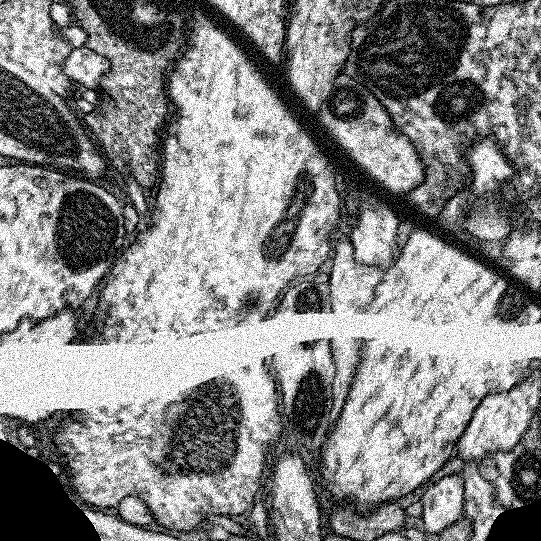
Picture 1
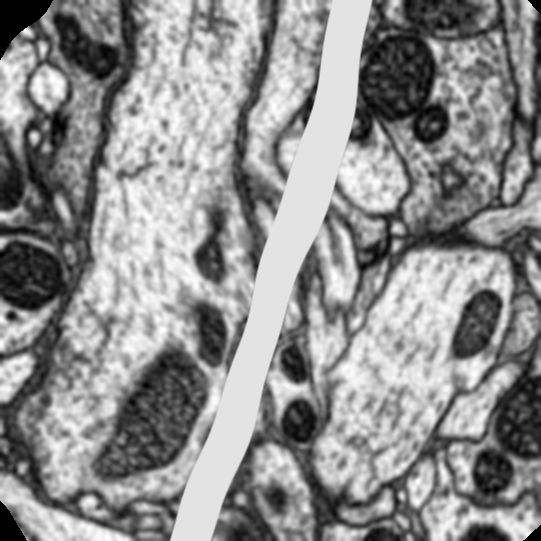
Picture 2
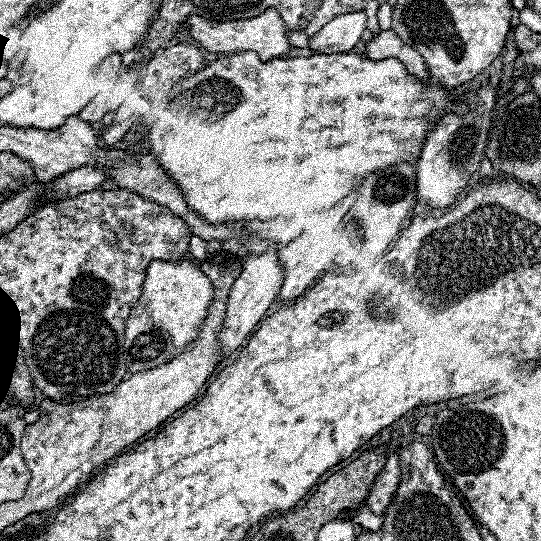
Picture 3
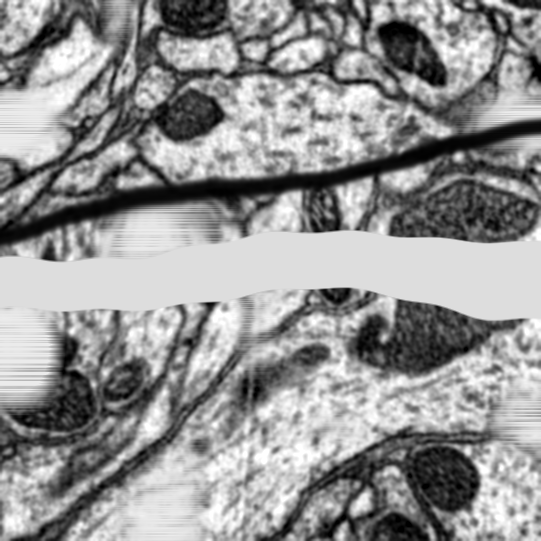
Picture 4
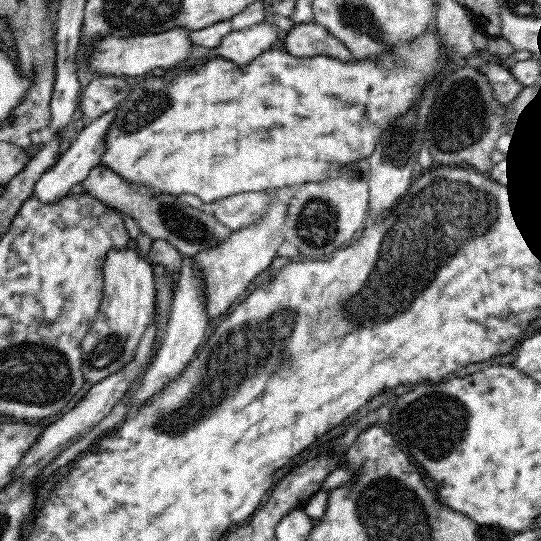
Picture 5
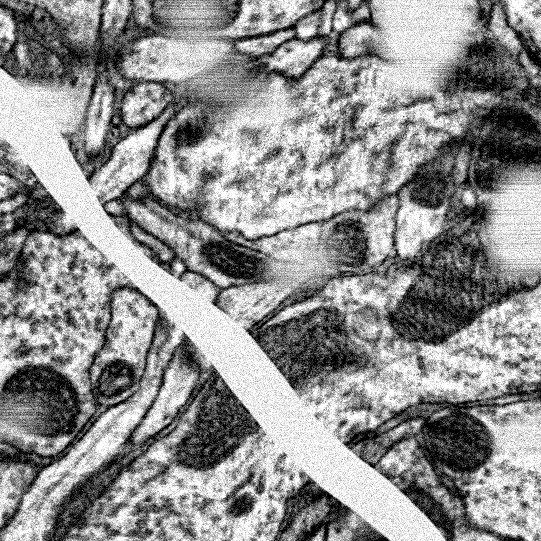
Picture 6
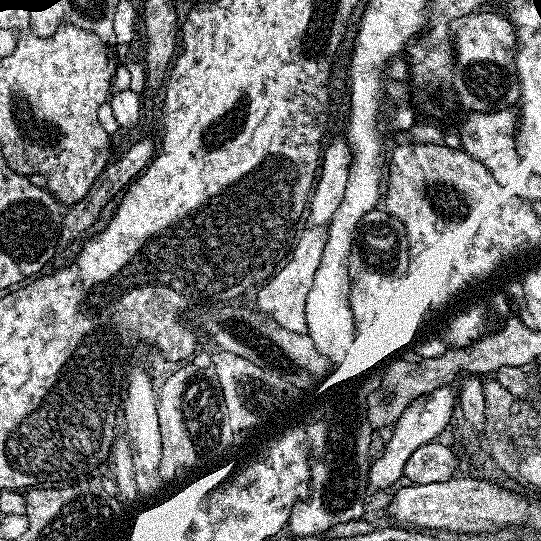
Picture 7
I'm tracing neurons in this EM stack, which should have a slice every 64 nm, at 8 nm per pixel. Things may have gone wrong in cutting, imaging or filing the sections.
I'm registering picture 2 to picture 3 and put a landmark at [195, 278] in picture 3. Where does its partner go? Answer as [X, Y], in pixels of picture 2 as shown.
[382, 209]

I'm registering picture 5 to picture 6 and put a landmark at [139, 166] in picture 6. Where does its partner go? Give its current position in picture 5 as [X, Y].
[101, 146]

